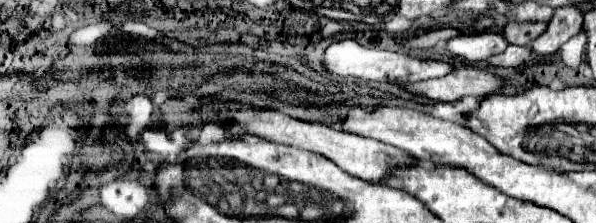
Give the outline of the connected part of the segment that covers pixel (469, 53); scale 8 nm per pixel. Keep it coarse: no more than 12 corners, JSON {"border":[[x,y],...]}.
{"border":[[460,33],[446,43],[452,57],[468,63],[502,53],[500,33]]}

